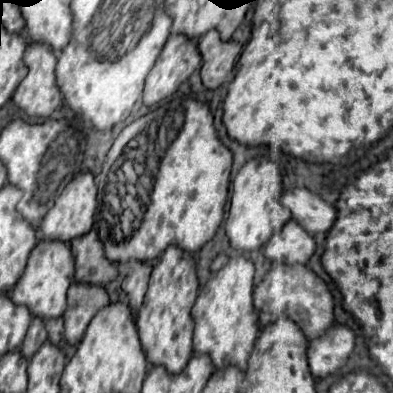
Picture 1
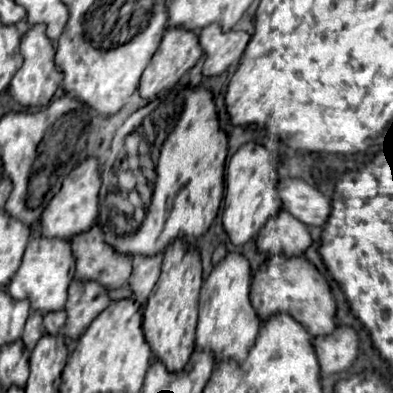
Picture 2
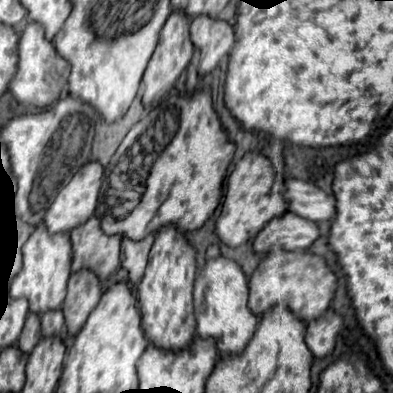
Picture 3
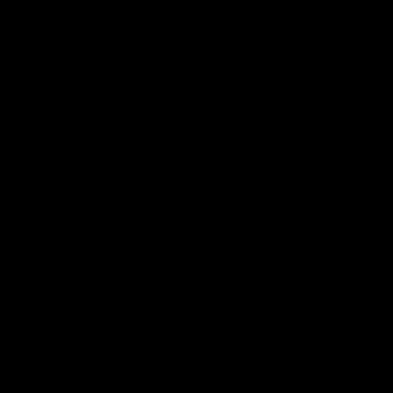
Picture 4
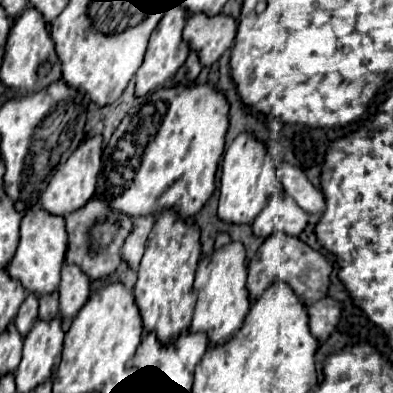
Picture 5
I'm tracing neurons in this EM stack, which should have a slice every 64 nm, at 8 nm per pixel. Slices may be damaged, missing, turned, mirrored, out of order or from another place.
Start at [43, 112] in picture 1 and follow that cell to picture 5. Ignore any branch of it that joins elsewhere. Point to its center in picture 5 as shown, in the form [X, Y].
[29, 45]

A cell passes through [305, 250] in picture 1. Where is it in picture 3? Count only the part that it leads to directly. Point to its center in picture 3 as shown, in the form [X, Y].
[285, 232]

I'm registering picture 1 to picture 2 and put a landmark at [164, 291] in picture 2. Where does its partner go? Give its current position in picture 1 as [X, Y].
[157, 288]

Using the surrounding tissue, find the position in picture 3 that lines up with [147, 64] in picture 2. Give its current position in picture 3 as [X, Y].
[152, 62]

